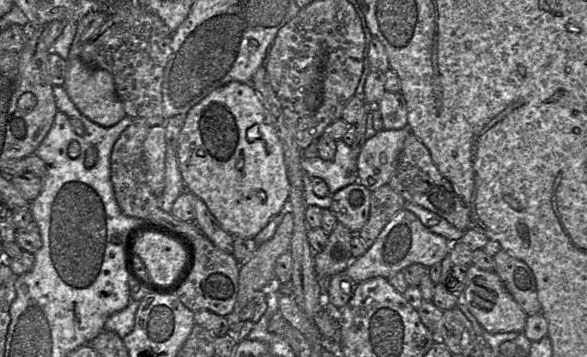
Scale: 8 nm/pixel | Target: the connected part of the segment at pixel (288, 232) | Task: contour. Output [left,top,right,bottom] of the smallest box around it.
[226,212,294,333]

